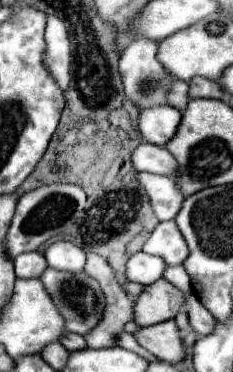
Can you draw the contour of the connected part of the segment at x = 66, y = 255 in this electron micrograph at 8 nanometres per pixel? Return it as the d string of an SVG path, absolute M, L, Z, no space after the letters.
M55 241L51 243L43 257L47 259L47 265L57 269L57 271L83 271L83 265L85 265L85 251L79 249L77 245L69 243L69 241Z

